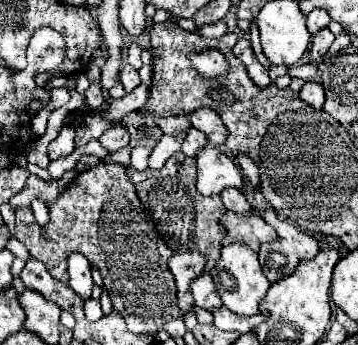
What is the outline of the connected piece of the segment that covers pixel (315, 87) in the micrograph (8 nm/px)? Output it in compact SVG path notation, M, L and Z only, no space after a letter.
M305 82L305 86L301 88L299 96L303 98L303 102L315 106L315 108L323 108L325 102L325 90L319 82Z

